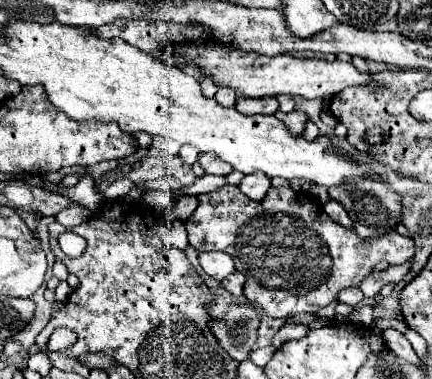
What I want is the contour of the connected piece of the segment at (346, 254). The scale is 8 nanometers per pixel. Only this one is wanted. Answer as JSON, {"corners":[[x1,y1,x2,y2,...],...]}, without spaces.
{"corners":[[225,185,213,193,203,193,197,197,199,207,187,219,185,227,189,233,189,243,197,251,225,251,233,257,237,271,245,273,245,297,261,307,269,317,291,317,297,313,317,313,329,303,337,301,339,291,349,287,359,287,363,279,381,261,391,265,405,263,413,257,413,241,401,237,399,233,385,233,377,239,363,241,357,239,355,231,335,223,321,205,313,203,309,193,293,189,269,189,265,199,253,201,241,195,237,185]]}

